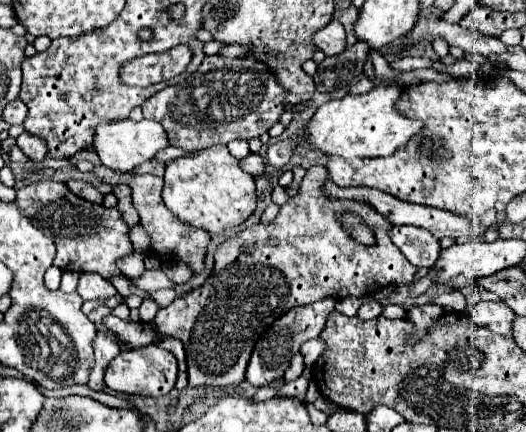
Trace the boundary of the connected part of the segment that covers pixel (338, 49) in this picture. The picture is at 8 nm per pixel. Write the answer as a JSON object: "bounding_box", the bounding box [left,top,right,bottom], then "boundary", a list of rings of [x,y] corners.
{"bounding_box":[314,20,346,56],"boundary":[[[332,20],[326,28],[314,34],[314,44],[326,56],[338,56],[346,50],[346,32],[338,20]]]}

